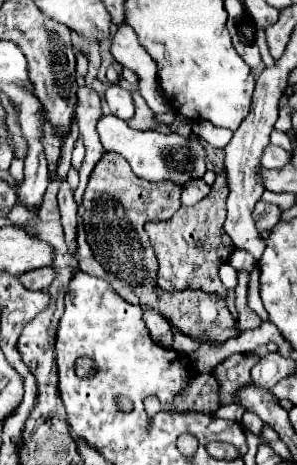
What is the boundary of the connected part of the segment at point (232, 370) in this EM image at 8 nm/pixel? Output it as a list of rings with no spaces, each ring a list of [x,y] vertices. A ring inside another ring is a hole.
[[[235,353],[213,367],[213,375],[219,379],[219,402],[220,406],[234,402],[234,395],[239,387],[251,385],[249,371],[259,361],[255,353]]]

